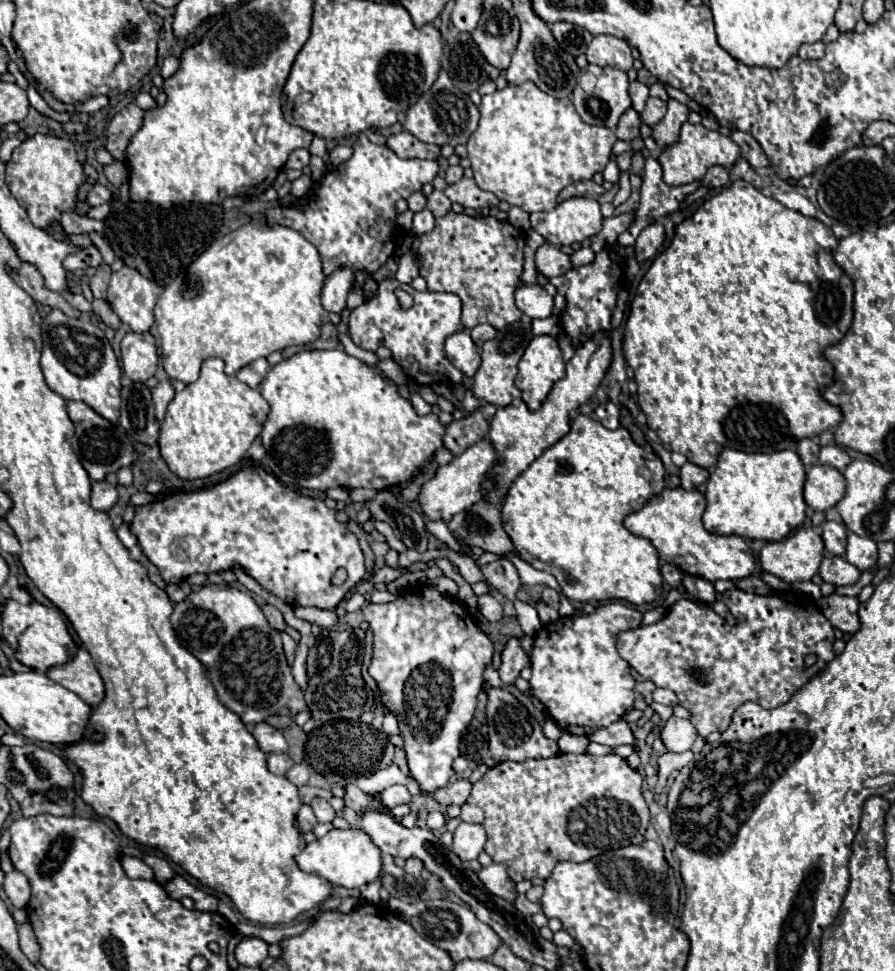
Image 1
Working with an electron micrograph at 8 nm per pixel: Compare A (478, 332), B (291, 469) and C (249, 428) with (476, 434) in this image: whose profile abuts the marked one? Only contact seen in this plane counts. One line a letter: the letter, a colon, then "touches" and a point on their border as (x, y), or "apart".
A: apart
B: touches (443, 437)
C: apart

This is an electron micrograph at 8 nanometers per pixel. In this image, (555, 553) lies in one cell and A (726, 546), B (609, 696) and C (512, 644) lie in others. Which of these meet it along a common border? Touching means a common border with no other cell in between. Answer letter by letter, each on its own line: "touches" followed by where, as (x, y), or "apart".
A: touches (639, 535)
B: touches (616, 600)
C: apart

